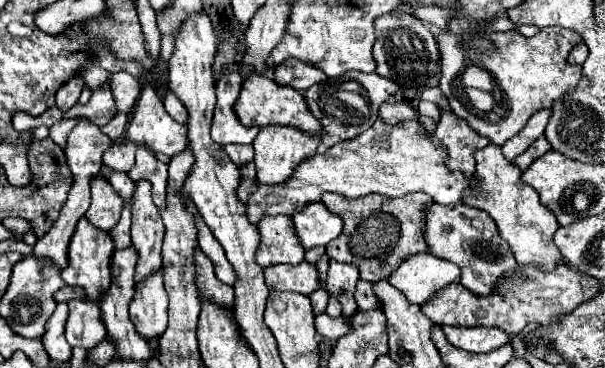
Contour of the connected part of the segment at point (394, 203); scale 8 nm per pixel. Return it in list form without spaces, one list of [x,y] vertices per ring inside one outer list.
[[[325,192],[321,202],[335,214],[343,218],[343,232],[327,244],[327,256],[337,262],[349,262],[359,268],[361,280],[379,282],[397,270],[401,260],[417,252],[429,252],[425,244],[425,208],[433,204],[423,192],[411,192],[409,196],[389,198],[389,196],[363,196],[363,198],[345,198]]]

